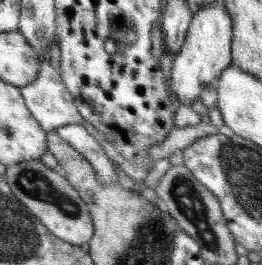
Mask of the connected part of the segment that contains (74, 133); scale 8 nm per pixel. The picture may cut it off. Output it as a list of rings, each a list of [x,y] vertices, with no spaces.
[[[66,124],[53,131],[91,163],[96,178],[102,184],[112,180],[120,182],[108,155],[108,148],[86,124]]]

